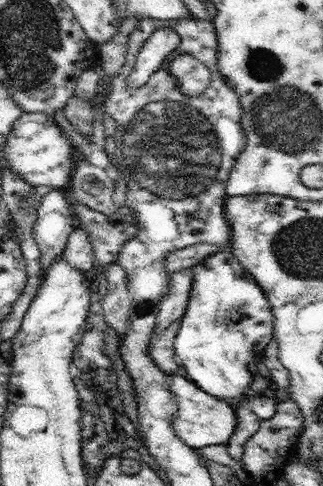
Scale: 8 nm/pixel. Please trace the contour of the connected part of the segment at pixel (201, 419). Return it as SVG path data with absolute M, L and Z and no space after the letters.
M181 373L167 374L167 384L178 407L172 428L187 446L200 449L203 446L211 446L211 444L227 445L229 443L236 430L235 408L212 398L195 386L187 376L181 376Z

